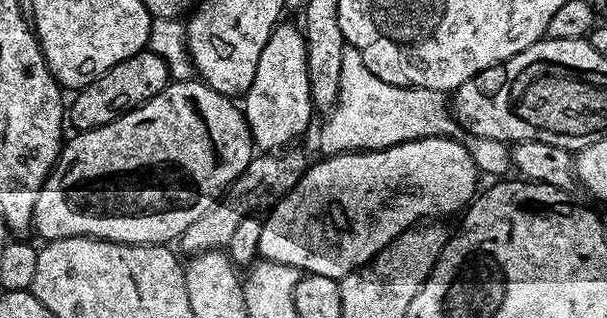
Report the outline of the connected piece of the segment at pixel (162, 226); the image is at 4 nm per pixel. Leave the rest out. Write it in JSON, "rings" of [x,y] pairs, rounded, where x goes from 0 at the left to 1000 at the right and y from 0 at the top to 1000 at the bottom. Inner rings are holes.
{"rings":[[[320,245],[308,248],[303,261],[283,255],[259,305],[252,305],[245,321],[234,324],[226,343],[206,355],[193,381],[186,381],[171,399],[161,399],[152,412],[133,412],[117,428],[105,447],[104,472],[97,481],[97,509],[92,513],[84,553],[68,582],[68,607],[61,607],[61,645],[54,657],[54,695],[51,711],[56,736],[66,739],[66,755],[82,758],[87,752],[105,752],[107,745],[153,745],[155,752],[178,752],[188,764],[245,764],[250,770],[275,770],[293,755],[297,739],[354,642],[381,585],[381,572],[407,528],[410,506],[417,497],[417,453],[414,443],[414,409],[407,390],[407,374],[400,365],[399,346],[387,336],[376,302],[357,292],[349,274],[341,270],[333,255]]]}

